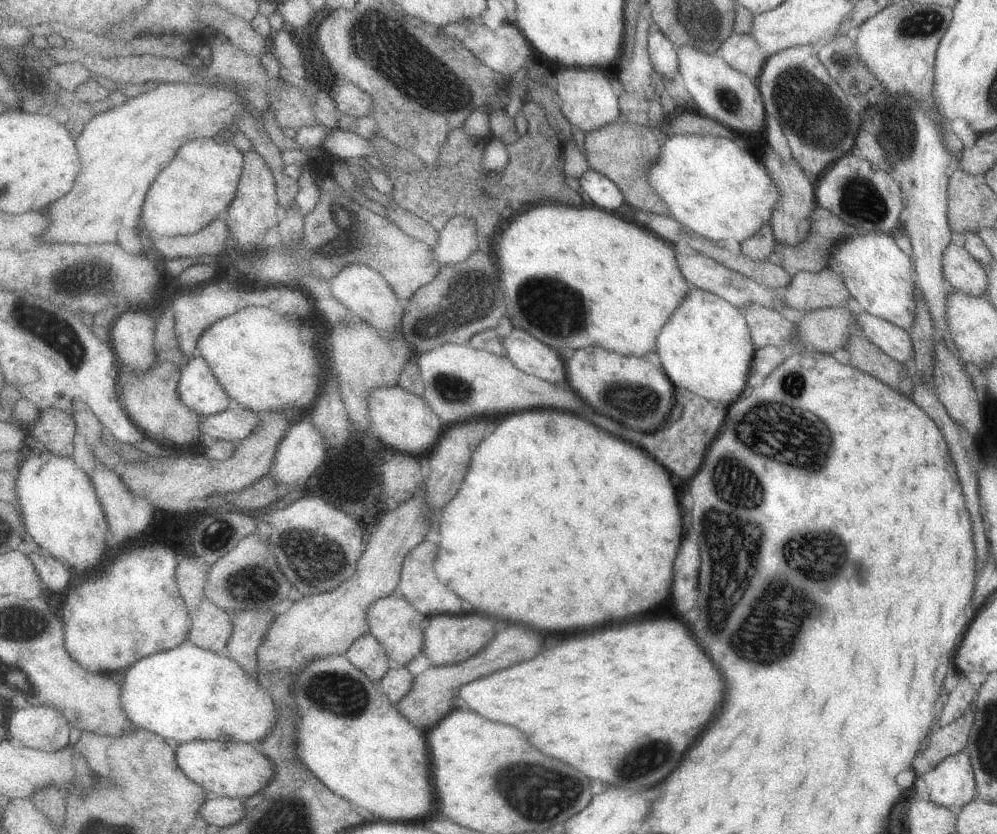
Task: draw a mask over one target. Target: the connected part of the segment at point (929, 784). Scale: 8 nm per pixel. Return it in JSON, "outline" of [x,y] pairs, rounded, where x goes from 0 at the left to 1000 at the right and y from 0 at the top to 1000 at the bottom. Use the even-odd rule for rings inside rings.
{"outline":[[[970,902],[948,909],[934,926],[920,933],[922,952],[938,966],[960,974],[964,966],[980,957],[976,918]]]}

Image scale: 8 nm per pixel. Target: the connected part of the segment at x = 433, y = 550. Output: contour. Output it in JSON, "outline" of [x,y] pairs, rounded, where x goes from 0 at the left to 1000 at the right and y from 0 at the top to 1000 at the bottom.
{"outline":[[[428,645],[422,655],[418,655],[416,662],[412,662],[412,667],[408,669],[408,674],[404,679],[404,698],[402,698],[404,715],[412,724],[416,724],[416,729],[420,734],[424,734],[428,741],[442,739],[442,736],[464,739],[464,736],[472,736],[472,731],[476,734],[476,727],[470,724],[470,719],[458,715],[456,710],[450,707],[448,700],[442,698],[440,688],[436,686],[436,671],[438,671],[438,650],[436,650],[436,645]]]}

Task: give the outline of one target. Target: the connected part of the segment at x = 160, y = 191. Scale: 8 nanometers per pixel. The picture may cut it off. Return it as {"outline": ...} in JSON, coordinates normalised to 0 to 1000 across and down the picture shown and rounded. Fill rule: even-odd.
{"outline":[[[202,165],[186,173],[180,180],[180,187],[163,206],[165,209],[161,209],[151,223],[151,235],[147,235],[141,276],[165,285],[196,283],[210,273],[216,264],[226,261],[232,252],[244,216],[246,185],[242,185],[232,168]]]}

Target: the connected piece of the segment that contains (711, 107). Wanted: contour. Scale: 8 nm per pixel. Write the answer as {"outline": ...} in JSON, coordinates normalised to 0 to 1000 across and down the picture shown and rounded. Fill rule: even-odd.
{"outline":[[[683,55],[679,58],[679,67],[681,67],[679,98],[681,103],[685,103],[683,108],[695,120],[703,139],[709,139],[711,144],[717,144],[727,153],[745,161],[755,161],[767,149],[769,141],[767,127],[757,96],[733,82],[721,65],[709,65],[691,55]]]}

